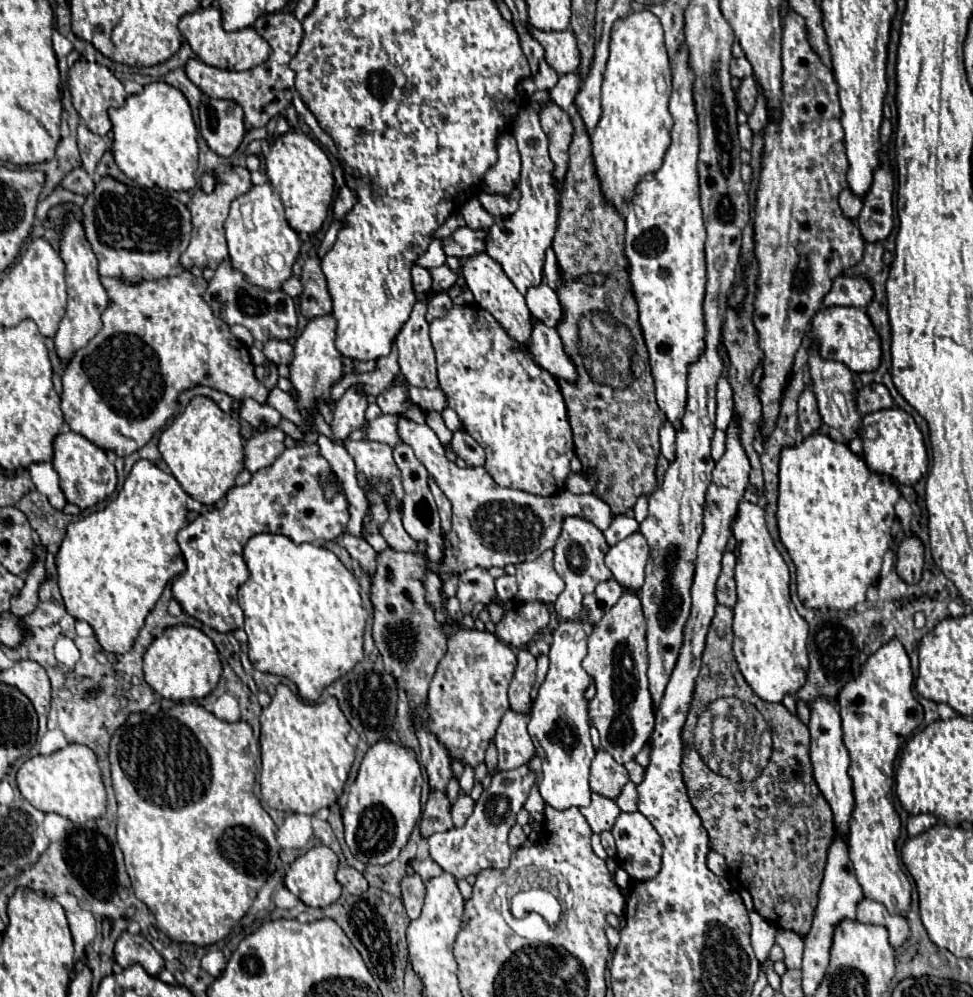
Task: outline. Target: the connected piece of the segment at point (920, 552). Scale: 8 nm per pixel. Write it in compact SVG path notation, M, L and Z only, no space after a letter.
M908 535L902 539L898 547L898 559L896 559L896 571L906 583L918 583L922 577L922 565L924 565L924 545L916 535Z

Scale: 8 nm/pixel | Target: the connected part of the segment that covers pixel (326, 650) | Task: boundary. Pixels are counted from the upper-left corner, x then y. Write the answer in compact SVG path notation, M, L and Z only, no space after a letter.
M254 535L244 545L244 561L250 569L250 579L238 591L238 603L244 611L244 631L248 635L252 665L264 673L288 677L306 701L316 701L330 683L348 673L356 661L364 659L362 635L368 613L362 607L360 585L332 551L312 543L298 545L286 535Z

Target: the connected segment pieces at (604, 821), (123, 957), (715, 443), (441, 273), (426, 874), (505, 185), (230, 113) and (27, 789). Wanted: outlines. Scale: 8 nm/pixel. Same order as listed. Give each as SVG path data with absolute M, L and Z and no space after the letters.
M592 793L592 803L590 807L581 807L579 808L580 813L586 817L588 825L592 827L594 833L602 833L602 831L610 831L616 817L620 815L620 809L618 805L608 799L608 797L602 797L598 793Z
M124 931L118 937L116 947L114 947L114 955L122 967L140 963L150 975L158 975L160 969L164 967L164 959L150 945L150 941L144 935L132 935L128 931Z
M716 431L712 439L712 459L718 461L726 451L726 431Z
M442 265L442 267L436 267L436 269L430 269L430 275L432 275L432 291L434 293L442 293L442 291L448 291L456 279L458 279L458 273L454 273L448 265Z
M410 859L408 861L410 865L412 865L412 869L422 877L422 879L430 879L430 877L436 877L436 875L440 875L442 873L442 869L440 869L440 865L434 861L434 859Z
M504 131L498 137L498 163L486 173L484 189L490 193L508 193L508 189L520 179L520 153L512 131Z
M202 95L198 117L198 127L208 147L222 157L230 157L238 149L246 133L242 107L232 99Z
M70 743L52 755L34 755L18 769L16 779L22 797L44 813L54 811L62 817L84 823L102 817L106 811L106 789L98 759L86 745Z

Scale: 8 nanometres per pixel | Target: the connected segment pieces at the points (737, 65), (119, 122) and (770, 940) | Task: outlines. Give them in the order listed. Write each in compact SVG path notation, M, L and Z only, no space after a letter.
M742 57L742 59L732 59L730 63L730 73L732 77L738 77L738 79L744 79L744 77L750 77L752 75L752 65Z
M150 83L142 93L126 97L122 107L108 109L108 115L114 131L112 155L126 177L142 187L160 187L164 191L194 189L198 169L198 129L182 91L168 83Z
M750 911L750 921L752 921L752 947L754 947L756 957L762 963L768 957L770 947L774 945L776 927L764 921L764 917L760 917L756 911Z

